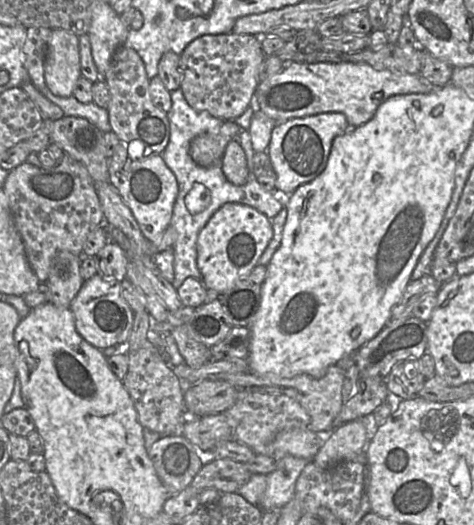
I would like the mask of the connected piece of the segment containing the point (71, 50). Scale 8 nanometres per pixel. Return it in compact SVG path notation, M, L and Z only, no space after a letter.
M53 29L44 71L46 85L52 94L59 97L72 96L81 77L79 36L63 29Z

